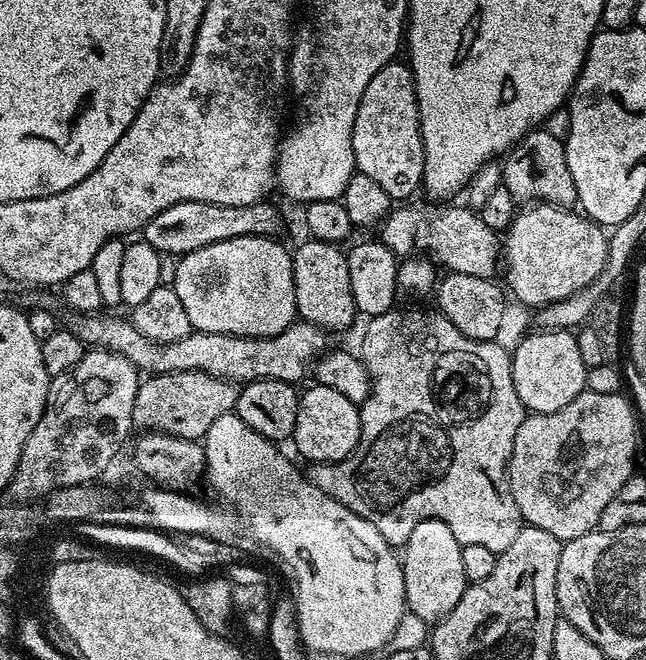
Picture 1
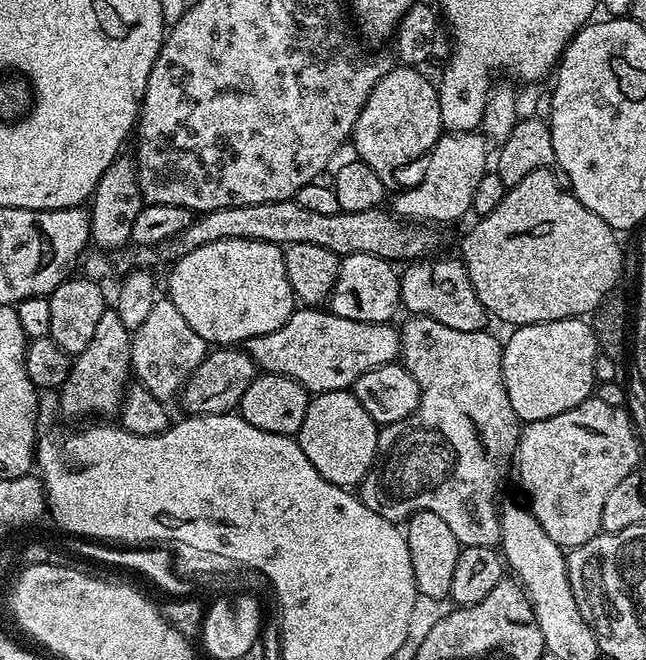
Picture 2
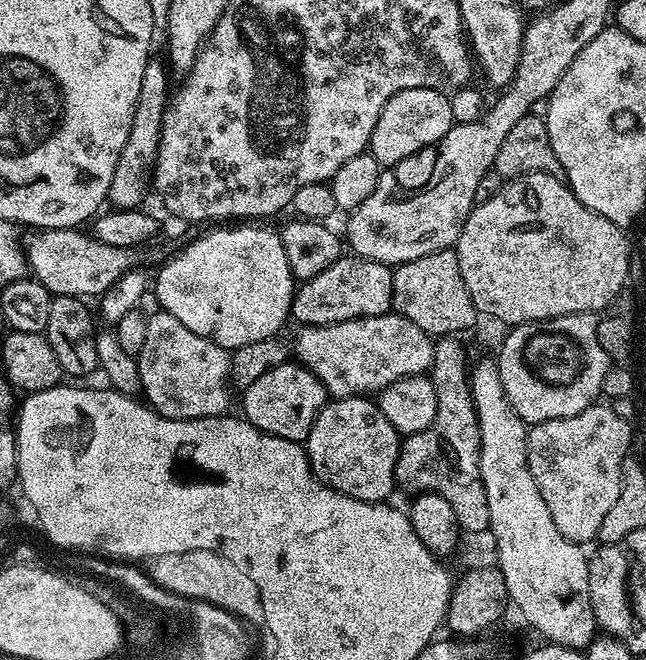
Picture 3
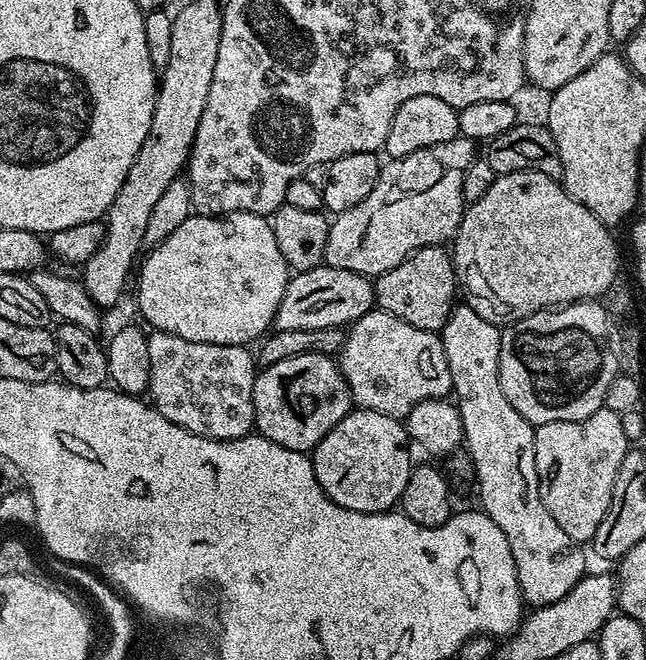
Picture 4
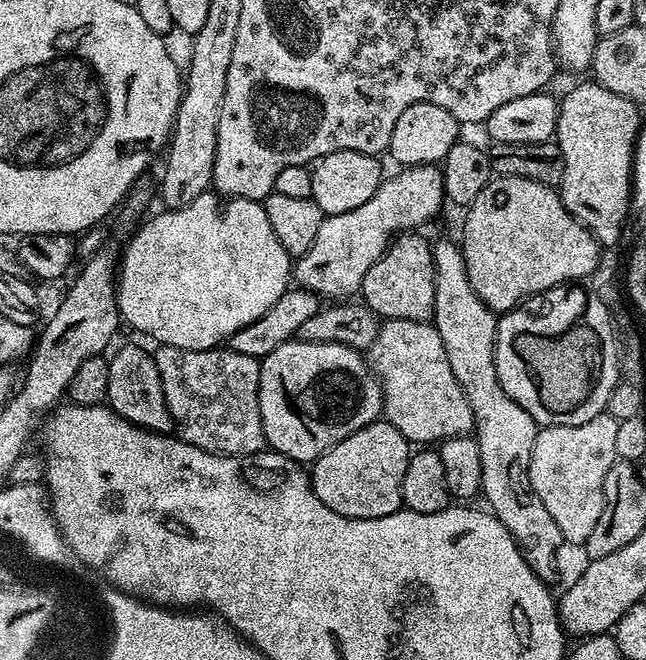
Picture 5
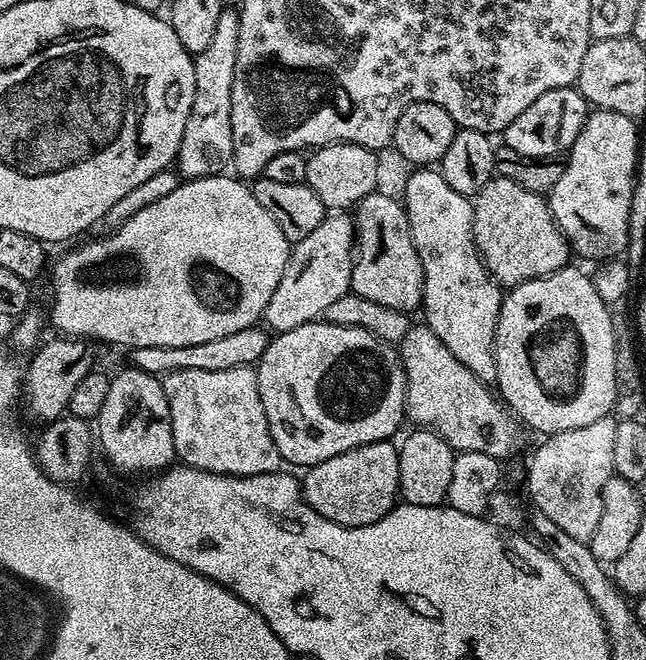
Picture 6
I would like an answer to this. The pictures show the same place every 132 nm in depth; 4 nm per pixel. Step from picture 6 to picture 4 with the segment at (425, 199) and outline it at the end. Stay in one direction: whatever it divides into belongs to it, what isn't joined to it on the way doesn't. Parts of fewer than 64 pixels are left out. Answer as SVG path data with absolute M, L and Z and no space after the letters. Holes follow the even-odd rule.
M466 302L453 307L450 318L440 329L438 335L446 350L446 366L450 366L450 382L454 389L454 403L460 412L464 427L464 444L466 455L470 461L471 471L476 472L476 484L480 487L479 507L506 534L506 542L510 542L510 554L514 554L514 566L518 574L518 586L529 605L553 604L558 598L566 598L572 587L586 575L584 568L585 549L550 518L550 510L542 502L540 483L536 473L534 458L534 438L536 428L510 402L506 402L506 394L502 394L500 381L500 341L501 329L495 324L486 322L478 310L474 310Z

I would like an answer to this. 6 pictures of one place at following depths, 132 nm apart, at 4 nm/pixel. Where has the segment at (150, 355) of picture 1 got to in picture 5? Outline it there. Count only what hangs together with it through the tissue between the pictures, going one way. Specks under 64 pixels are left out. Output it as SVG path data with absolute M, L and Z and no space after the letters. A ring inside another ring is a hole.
M384 320L378 330L378 338L374 338L366 356L384 392L383 419L394 425L413 445L432 446L448 440L451 436L466 436L473 431L476 419L458 378L454 378L454 370L450 370L450 361L446 359L446 346L442 346L442 338L435 323Z

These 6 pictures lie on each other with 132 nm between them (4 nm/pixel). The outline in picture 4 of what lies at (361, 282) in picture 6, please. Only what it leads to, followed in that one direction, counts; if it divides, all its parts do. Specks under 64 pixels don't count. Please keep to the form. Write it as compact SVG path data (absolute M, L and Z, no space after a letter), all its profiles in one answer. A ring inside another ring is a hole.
M440 246L418 250L394 266L394 270L375 277L374 287L379 311L394 314L402 322L410 322L410 326L427 332L439 333L458 300L456 268L451 255Z

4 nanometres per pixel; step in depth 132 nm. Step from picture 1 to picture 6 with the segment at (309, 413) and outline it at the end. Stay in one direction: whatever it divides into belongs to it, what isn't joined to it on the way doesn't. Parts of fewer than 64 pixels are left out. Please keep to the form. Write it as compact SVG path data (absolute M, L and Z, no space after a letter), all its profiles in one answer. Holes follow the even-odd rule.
M392 440L370 442L366 446L357 446L342 454L334 454L334 458L326 458L326 462L318 462L307 469L302 476L304 500L322 518L330 518L330 522L338 522L342 526L366 526L370 522L378 522L390 509L395 508L400 496L400 449Z

